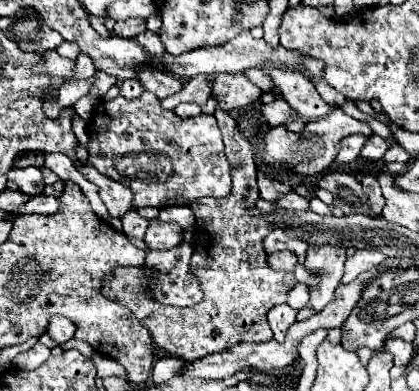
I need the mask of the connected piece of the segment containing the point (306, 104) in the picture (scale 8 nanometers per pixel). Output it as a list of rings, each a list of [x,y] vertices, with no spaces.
[[[264,69],[276,83],[276,89],[282,93],[282,97],[290,103],[290,107],[306,121],[316,121],[318,117],[324,117],[334,111],[336,105],[328,105],[318,95],[316,87],[300,73],[290,71],[278,71],[278,69]]]

